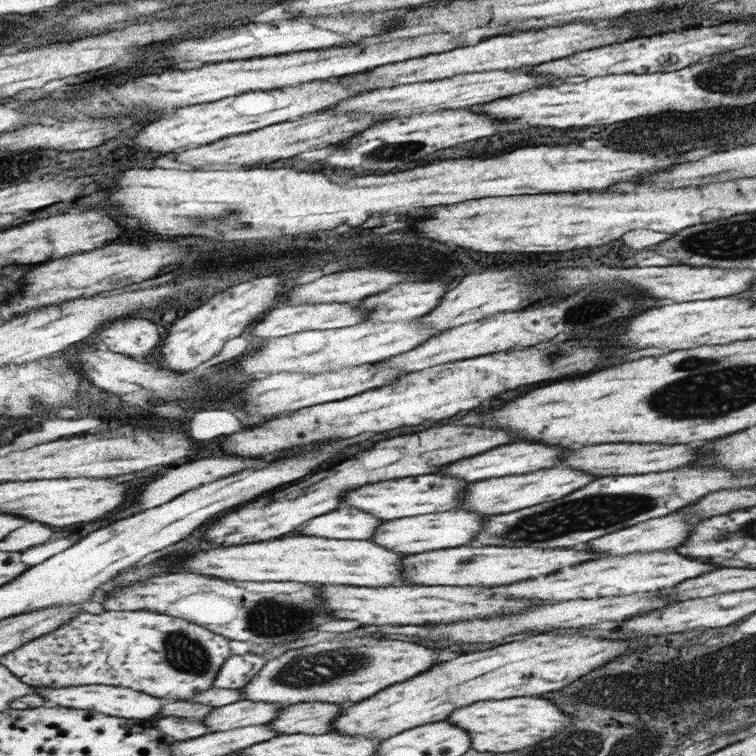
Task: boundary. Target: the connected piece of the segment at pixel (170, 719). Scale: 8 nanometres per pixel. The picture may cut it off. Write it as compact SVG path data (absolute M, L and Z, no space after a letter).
M168 716L152 721L153 725L161 733L175 741L185 741L191 738L205 736L207 733L213 733L213 730L206 726L206 723L189 718L177 716Z

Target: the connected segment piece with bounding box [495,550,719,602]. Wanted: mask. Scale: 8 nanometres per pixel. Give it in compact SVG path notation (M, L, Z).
M653 550L653 552L635 552L625 556L607 556L595 562L587 562L583 566L575 566L571 570L561 570L559 574L551 574L547 578L533 578L531 582L519 582L515 586L501 586L495 590L511 598L537 598L537 600L549 600L549 602L563 602L563 600L577 600L577 598L603 598L613 594L621 596L621 594L663 590L687 578L695 578L699 574L711 572L715 568L719 566L699 562L689 556L681 556L673 550Z

